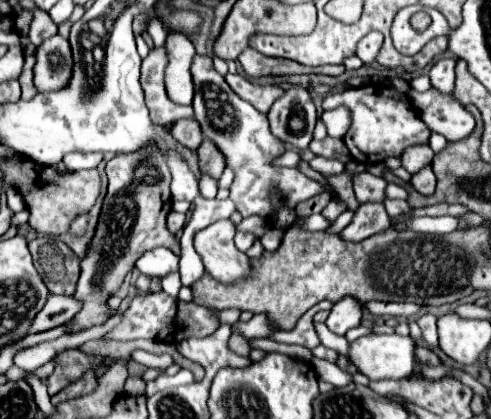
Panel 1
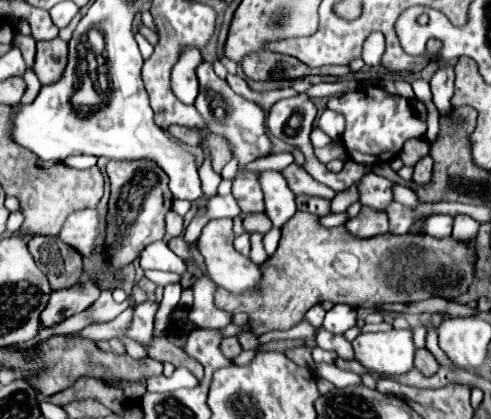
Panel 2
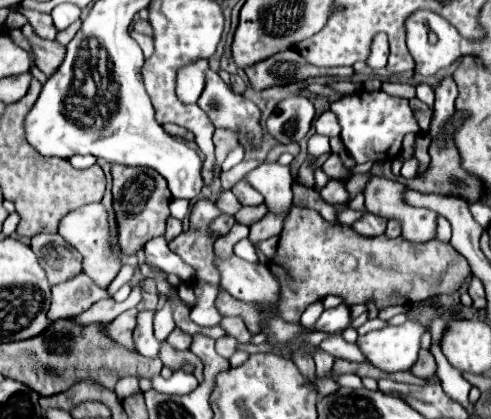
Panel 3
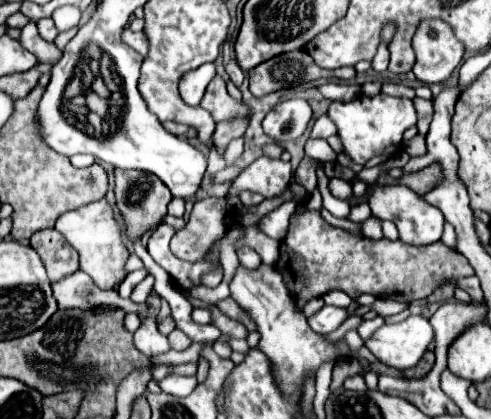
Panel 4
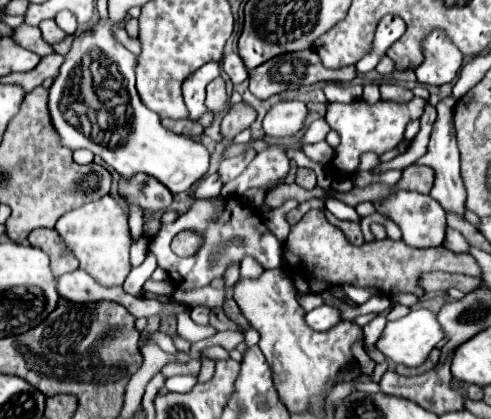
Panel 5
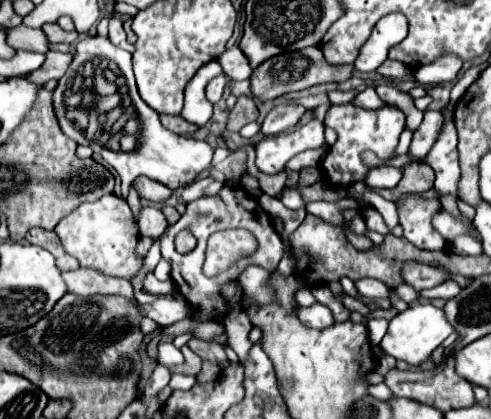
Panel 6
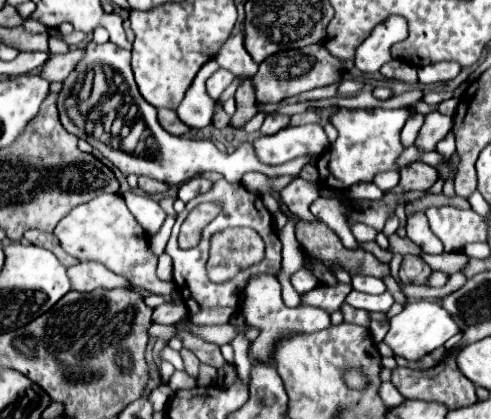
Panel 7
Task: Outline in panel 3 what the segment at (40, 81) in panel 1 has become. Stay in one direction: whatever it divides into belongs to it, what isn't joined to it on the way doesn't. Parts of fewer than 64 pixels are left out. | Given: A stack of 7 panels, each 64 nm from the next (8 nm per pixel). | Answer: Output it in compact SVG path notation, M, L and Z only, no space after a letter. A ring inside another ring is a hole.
M26 23L21 28L21 31L23 35L28 38L30 46L32 46L32 52L34 52L34 56L36 56L38 68L40 68L46 76L50 76L50 74L62 64L66 48L60 46L56 40L50 42L50 40L42 40L40 36L36 36L29 23Z

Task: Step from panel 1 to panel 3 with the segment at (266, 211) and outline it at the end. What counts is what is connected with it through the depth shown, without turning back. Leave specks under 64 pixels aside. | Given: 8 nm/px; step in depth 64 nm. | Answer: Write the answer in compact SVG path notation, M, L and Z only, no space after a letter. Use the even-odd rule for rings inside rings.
M208 70L206 88L198 100L198 106L210 116L216 128L230 128L240 132L240 144L244 148L260 144L260 110L256 104L240 94L228 90L224 80ZM330 180L322 188L322 198L326 202L348 202L350 200L350 194L348 194L346 184L342 180ZM238 182L238 184L234 184L232 192L236 194L236 198L238 198L244 206L258 206L258 204L262 204L262 196L260 196L260 192L256 192L250 184Z

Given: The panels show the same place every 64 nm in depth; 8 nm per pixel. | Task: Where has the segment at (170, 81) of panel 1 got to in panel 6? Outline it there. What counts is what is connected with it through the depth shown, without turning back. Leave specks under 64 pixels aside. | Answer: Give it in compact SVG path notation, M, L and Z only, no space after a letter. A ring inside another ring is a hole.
M212 60L204 64L200 72L196 72L196 76L188 82L188 88L184 90L184 108L180 112L180 116L186 122L196 124L196 126L206 126L206 122L212 118L212 102L206 98L204 88L208 80L212 80L220 72L222 72L220 64Z

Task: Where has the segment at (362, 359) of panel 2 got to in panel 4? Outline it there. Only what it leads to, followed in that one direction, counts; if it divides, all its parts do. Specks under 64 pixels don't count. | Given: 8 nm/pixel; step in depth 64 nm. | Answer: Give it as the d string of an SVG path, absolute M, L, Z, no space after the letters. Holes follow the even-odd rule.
M422 314L408 316L398 324L384 324L370 340L366 340L366 346L382 364L398 370L416 366L430 344L434 344L434 328Z

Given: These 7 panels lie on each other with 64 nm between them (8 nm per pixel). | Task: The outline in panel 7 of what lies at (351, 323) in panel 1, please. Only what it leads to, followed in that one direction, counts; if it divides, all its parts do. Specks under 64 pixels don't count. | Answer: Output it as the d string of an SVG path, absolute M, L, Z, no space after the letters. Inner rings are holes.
M260 274L260 276L254 276L248 284L248 288L244 290L244 300L240 304L240 310L244 312L246 324L260 330L258 338L252 340L250 350L248 350L248 356L252 362L264 362L264 364L274 366L276 344L286 338L286 332L288 334L312 334L312 332L318 332L318 330L324 330L330 326L328 312L324 312L320 308L308 308L308 306L288 308L288 306L284 306L278 288L280 288L280 282L274 276Z

